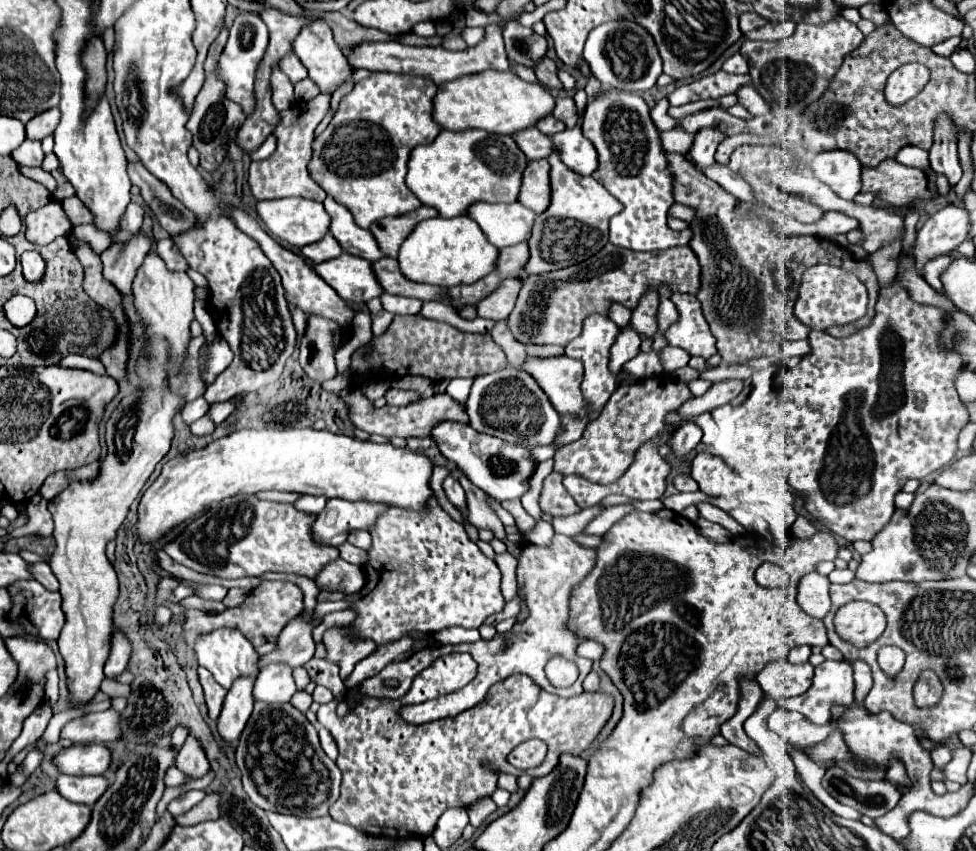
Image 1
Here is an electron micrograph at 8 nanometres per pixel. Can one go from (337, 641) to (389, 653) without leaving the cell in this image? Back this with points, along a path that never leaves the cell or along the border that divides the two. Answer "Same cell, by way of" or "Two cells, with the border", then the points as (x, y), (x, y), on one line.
Two cells, with the border (344, 680), (353, 672), (355, 665), (359, 661), (375, 653), (377, 646)

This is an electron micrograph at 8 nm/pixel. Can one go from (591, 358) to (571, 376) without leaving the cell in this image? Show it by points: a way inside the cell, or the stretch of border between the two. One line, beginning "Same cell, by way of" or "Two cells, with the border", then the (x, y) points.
Two cells, with the border (565, 354), (567, 357), (581, 361), (583, 364), (584, 377), (582, 378), (580, 388), (582, 389), (583, 397), (588, 401), (588, 418)

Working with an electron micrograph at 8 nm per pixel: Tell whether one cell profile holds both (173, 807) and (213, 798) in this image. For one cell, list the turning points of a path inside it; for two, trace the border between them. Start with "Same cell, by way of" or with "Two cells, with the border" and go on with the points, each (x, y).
Two cells, with the border (175, 818), (179, 815), (184, 815), (187, 811), (201, 803), (206, 797), (207, 791)

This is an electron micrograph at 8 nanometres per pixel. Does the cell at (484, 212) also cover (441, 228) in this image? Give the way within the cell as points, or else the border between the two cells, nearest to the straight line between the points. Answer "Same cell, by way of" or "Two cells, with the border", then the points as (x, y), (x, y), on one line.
Two cells, with the border (468, 216), (479, 224), (489, 243), (492, 243), (500, 250)

